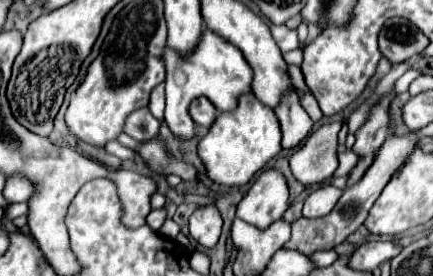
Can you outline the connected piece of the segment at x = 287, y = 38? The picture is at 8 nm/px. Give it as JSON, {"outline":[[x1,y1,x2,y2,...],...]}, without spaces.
{"outline":[[281,24,281,26,271,26,271,34,273,34,277,46,279,46,283,52,289,52,289,50,299,48,297,30,289,30,285,24]]}

